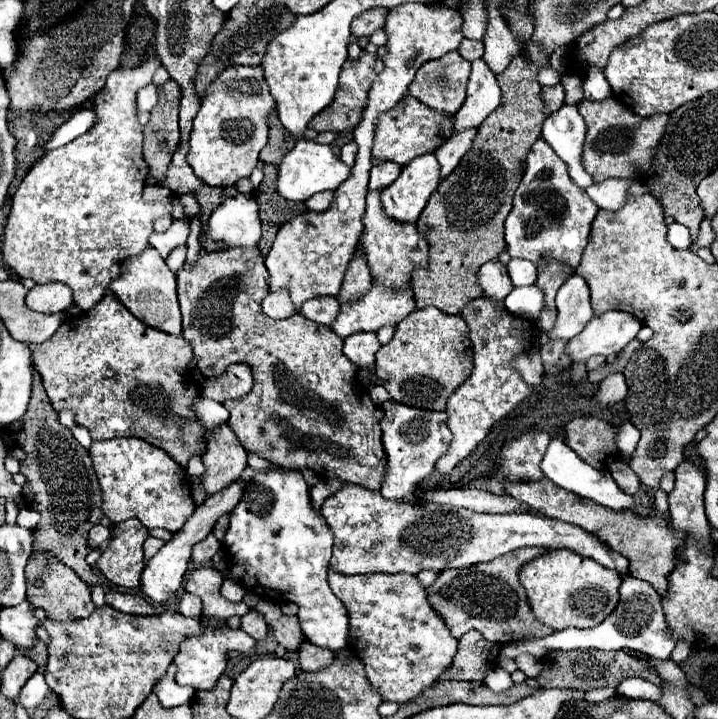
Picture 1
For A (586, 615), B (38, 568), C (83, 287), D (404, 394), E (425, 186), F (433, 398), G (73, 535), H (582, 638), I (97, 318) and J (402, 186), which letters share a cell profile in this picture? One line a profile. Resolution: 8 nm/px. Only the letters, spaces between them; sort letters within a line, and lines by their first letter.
A
B
C
D F
E J
G
H
I

